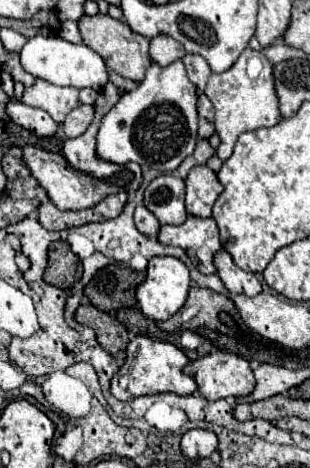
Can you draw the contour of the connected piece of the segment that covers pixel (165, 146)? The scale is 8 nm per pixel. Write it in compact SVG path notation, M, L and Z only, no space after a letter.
M180 60L164 68L152 64L138 88L122 94L102 118L96 134L96 158L112 164L138 162L158 172L172 172L194 152L196 132L196 86L188 80L184 64Z

